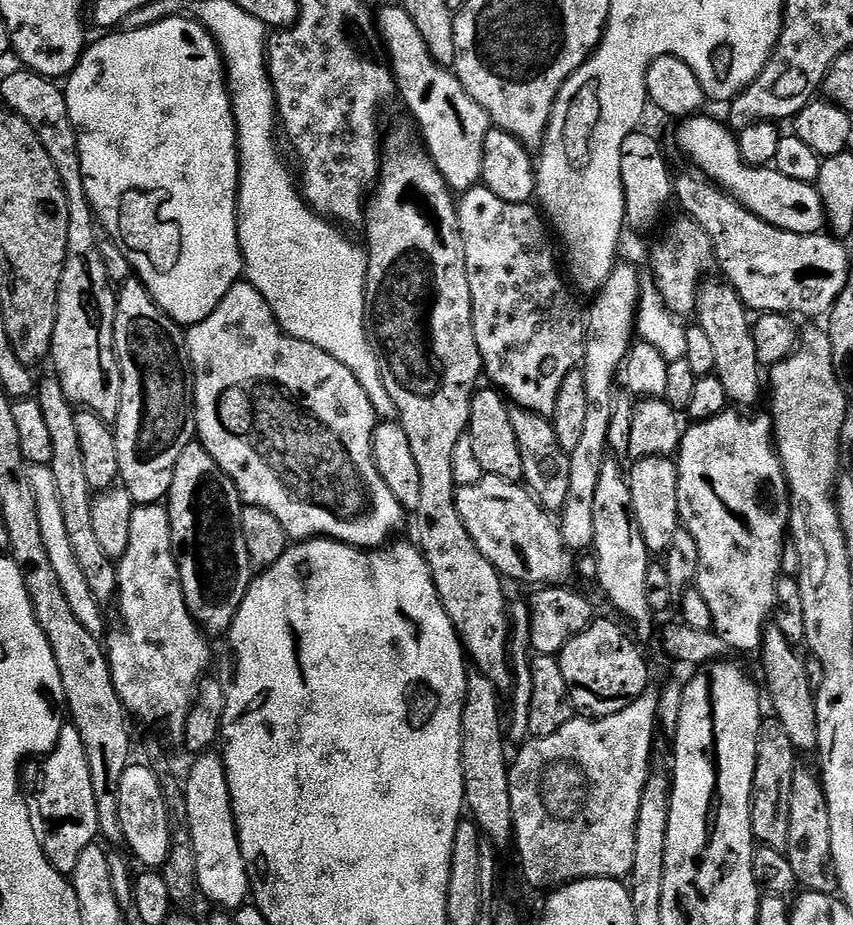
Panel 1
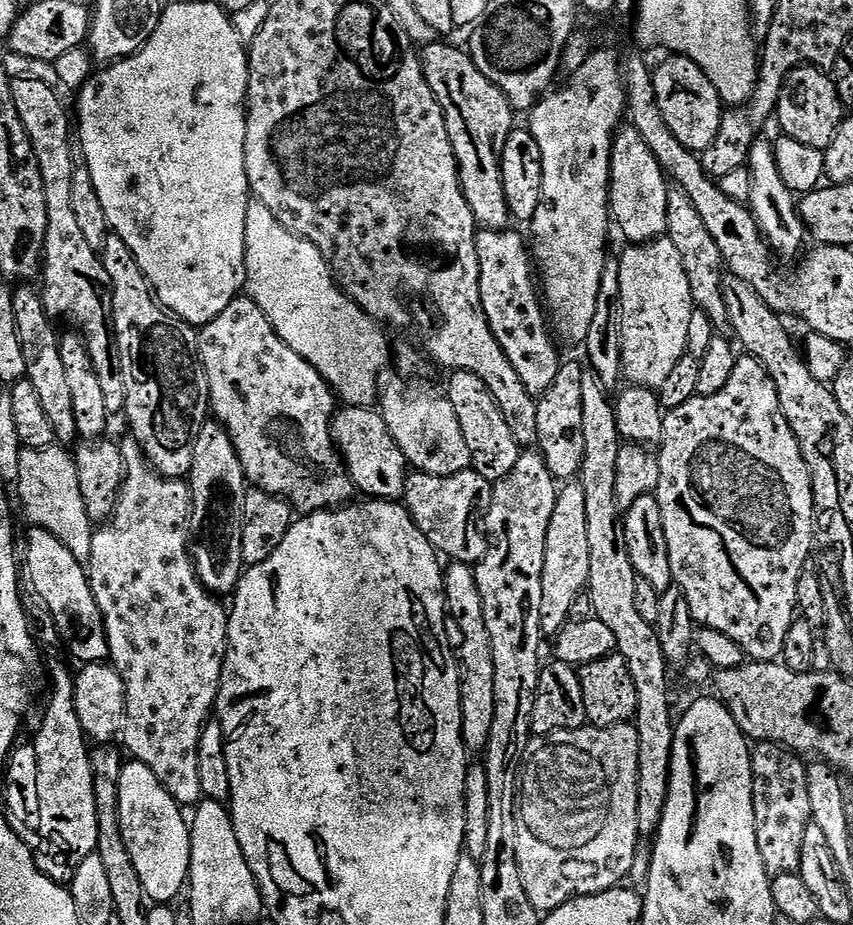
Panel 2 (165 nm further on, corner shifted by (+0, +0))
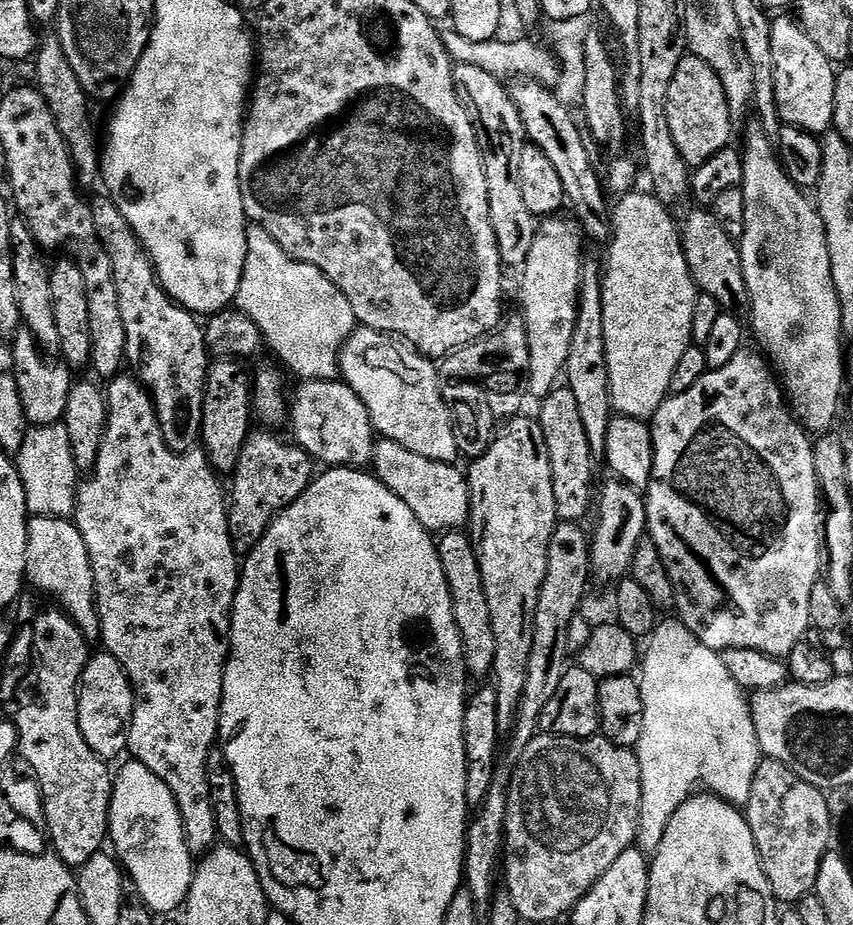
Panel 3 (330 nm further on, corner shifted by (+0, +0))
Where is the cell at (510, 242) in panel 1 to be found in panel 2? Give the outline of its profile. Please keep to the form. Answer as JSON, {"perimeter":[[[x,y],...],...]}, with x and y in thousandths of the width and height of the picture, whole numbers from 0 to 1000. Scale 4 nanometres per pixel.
{"perimeter":[[[567,246],[558,252],[565,335],[570,339],[570,348],[574,348],[574,357],[579,365],[584,365],[584,374],[589,374],[593,387],[598,387],[598,396],[603,396],[607,409],[612,409],[620,424],[637,426],[645,417],[645,413],[649,413],[649,404],[654,404],[659,392],[655,381],[658,377],[649,366],[645,347],[635,332],[634,321],[631,319],[631,307],[626,302],[626,285],[621,280],[620,265],[607,252],[600,250]]]}

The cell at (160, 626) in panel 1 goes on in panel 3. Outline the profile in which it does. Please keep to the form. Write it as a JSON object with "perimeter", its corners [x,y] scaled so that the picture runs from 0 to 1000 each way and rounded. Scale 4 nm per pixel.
{"perimeter":[[[142,404],[131,408],[124,415],[124,431],[127,435],[127,455],[122,462],[122,472],[120,474],[120,482],[115,486],[115,495],[113,502],[102,511],[103,519],[95,518],[89,530],[89,551],[87,555],[87,565],[89,571],[95,575],[96,582],[100,584],[101,595],[104,597],[106,612],[109,614],[109,629],[111,631],[111,653],[117,666],[117,689],[122,694],[124,705],[138,714],[150,731],[151,737],[155,739],[156,750],[158,752],[158,761],[156,763],[155,776],[148,788],[149,795],[149,812],[152,814],[154,821],[161,822],[166,828],[171,828],[171,832],[181,832],[181,837],[185,837],[185,841],[190,841],[190,845],[195,845],[195,850],[199,850],[199,858],[204,858],[204,863],[211,872],[211,883],[216,890],[216,905],[220,911],[220,917],[225,921],[226,926],[233,928],[254,911],[256,905],[253,902],[253,890],[251,889],[251,871],[246,871],[246,850],[244,849],[244,816],[251,812],[251,805],[256,800],[258,790],[258,760],[260,759],[260,750],[263,749],[263,721],[267,715],[267,698],[272,686],[272,656],[277,650],[277,639],[281,632],[281,616],[284,613],[283,606],[279,604],[279,598],[274,595],[272,583],[267,576],[267,547],[265,544],[265,528],[258,524],[259,516],[256,514],[249,501],[244,498],[244,493],[237,486],[222,486],[219,489],[202,489],[195,482],[195,478],[190,474],[190,465],[188,457],[183,451],[183,440],[178,437],[178,429],[174,427],[174,423],[169,416],[159,410],[155,404]]]}

